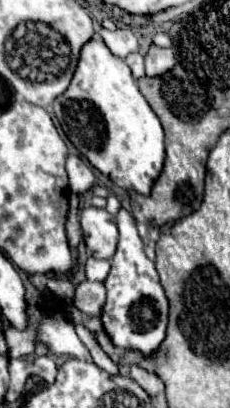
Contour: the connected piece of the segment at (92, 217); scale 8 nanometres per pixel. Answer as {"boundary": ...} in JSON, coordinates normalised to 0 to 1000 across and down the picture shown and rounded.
{"boundary":[[[361,510],[352,559],[396,623],[413,632],[474,637],[509,608],[509,554],[491,544],[491,529],[457,510]]]}

